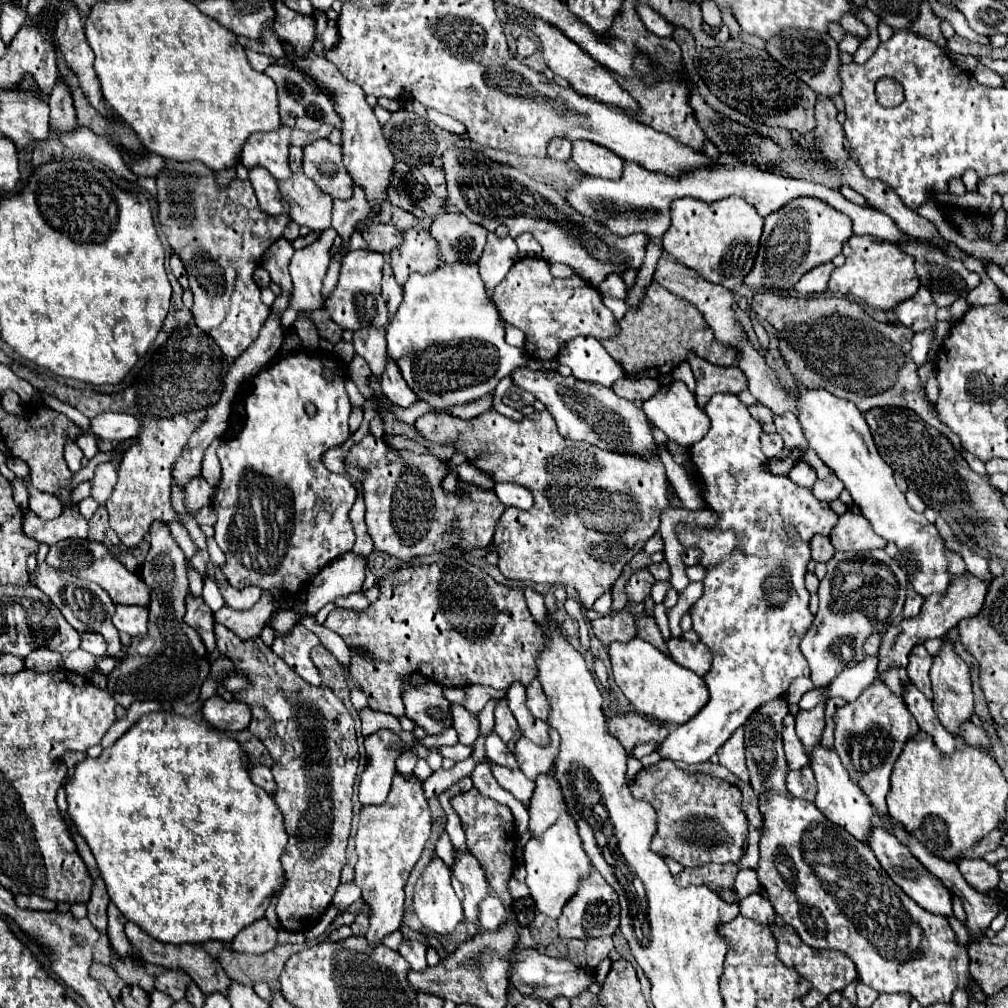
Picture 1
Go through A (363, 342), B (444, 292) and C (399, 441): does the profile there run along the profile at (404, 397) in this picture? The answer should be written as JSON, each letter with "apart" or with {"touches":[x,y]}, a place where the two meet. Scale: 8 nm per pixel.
{"A":{"touches":[383,368]},"B":{"touches":[403,378]},"C":"apart"}

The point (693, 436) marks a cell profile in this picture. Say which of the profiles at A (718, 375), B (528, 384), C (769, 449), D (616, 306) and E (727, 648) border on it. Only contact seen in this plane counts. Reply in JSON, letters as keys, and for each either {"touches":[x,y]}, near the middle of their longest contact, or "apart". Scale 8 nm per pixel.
{"A":{"touches":[696,402]},"B":{"touches":[646,416]},"C":"apart","D":"apart","E":{"touches":[707,430]}}

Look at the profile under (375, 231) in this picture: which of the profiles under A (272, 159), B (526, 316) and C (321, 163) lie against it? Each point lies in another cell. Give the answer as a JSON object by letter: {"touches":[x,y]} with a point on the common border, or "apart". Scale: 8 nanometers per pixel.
{"A":"apart","B":"apart","C":"apart"}

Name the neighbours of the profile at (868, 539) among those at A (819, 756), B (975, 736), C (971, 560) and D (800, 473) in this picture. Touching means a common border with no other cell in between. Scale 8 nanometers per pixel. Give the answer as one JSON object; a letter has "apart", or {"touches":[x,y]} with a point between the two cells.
{"A":"apart","B":"apart","C":"apart","D":"apart"}

